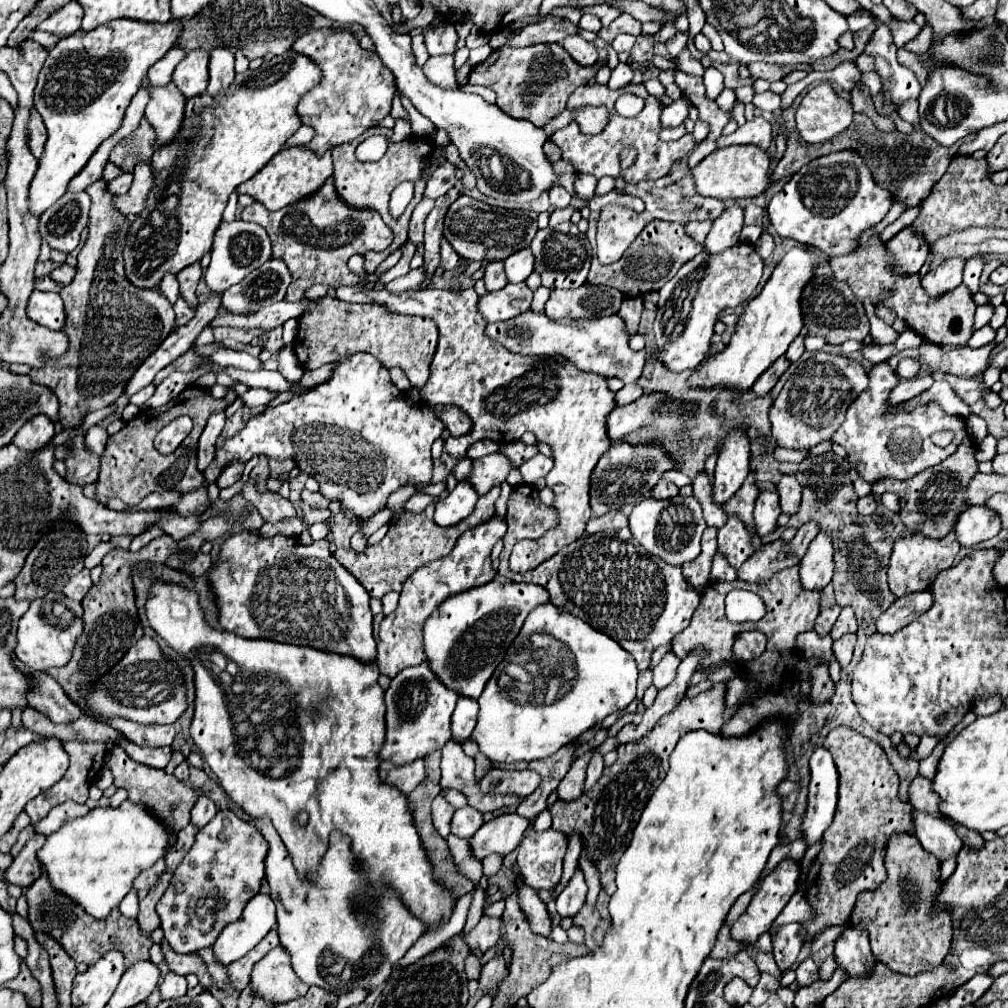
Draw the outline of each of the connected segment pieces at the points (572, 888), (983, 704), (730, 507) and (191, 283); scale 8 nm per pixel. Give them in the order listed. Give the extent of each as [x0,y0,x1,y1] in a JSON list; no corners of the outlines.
[[557,868,587,918],[973,696,1003,716],[725,470,759,532],[177,262,203,306]]

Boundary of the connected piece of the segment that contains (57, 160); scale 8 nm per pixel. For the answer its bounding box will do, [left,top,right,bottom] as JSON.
[31,20,183,214]

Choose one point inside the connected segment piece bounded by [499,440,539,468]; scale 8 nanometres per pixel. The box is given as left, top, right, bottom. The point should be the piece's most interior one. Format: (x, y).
(517, 451)

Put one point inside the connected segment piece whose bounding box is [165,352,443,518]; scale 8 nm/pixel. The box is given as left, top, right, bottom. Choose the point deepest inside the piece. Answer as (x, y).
(355, 434)

